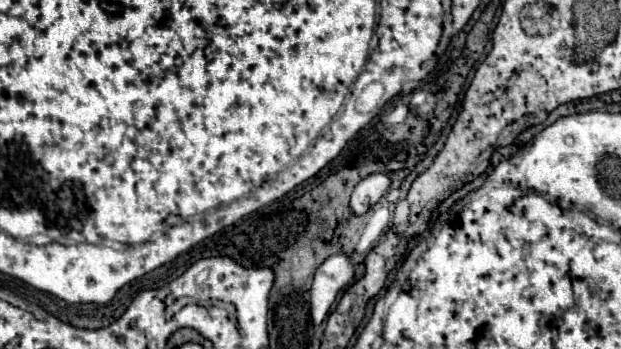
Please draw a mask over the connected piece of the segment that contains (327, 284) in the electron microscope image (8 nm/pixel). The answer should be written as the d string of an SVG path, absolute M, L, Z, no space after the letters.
M346 253L330 255L314 275L314 283L310 289L310 315L316 325L320 325L338 293L354 281L354 263Z

